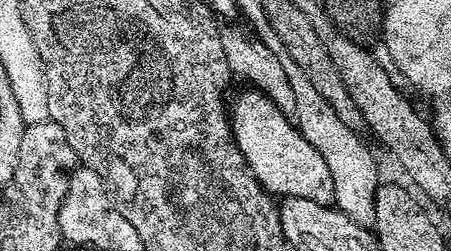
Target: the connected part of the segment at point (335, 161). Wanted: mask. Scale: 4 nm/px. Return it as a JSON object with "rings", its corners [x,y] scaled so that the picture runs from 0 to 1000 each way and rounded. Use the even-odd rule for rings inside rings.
{"rings":[[[636,203],[610,211],[619,235],[621,263],[627,267],[630,295],[645,339],[647,375],[654,378],[654,426],[650,466],[654,478],[656,526],[665,530],[667,558],[690,570],[707,618],[725,649],[725,681],[734,681],[734,729],[743,729],[743,777],[738,801],[745,829],[758,849],[767,849],[780,880],[812,904],[825,900],[827,861],[831,857],[831,777],[840,709],[836,709],[836,657],[827,645],[827,610],[809,582],[809,562],[800,550],[803,534],[794,518],[769,506],[754,482],[752,458],[743,458],[743,438],[734,430],[734,410],[698,363],[690,335],[690,315],[672,299],[663,251],[636,219]]]}

